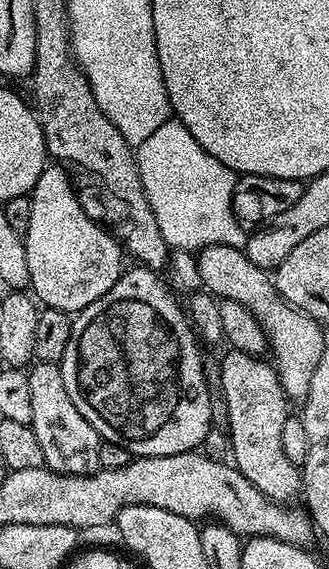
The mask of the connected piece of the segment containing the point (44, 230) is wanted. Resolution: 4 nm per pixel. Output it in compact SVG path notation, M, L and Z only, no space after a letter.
M52 164L38 177L30 193L30 228L22 237L26 264L30 264L31 293L41 303L44 301L45 307L79 312L114 288L122 273L122 246L80 207L63 169L67 170L63 165Z

